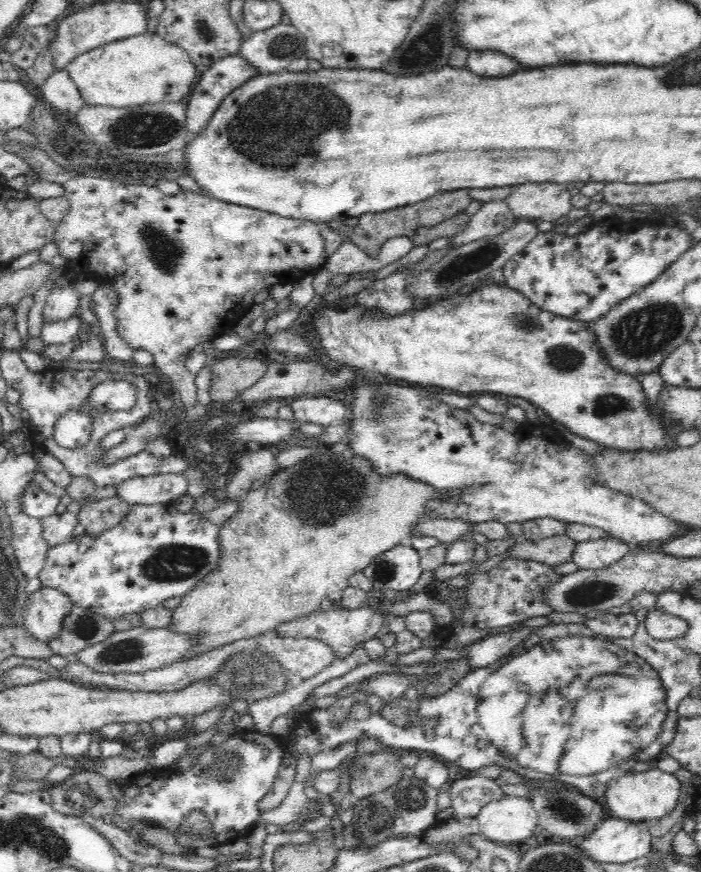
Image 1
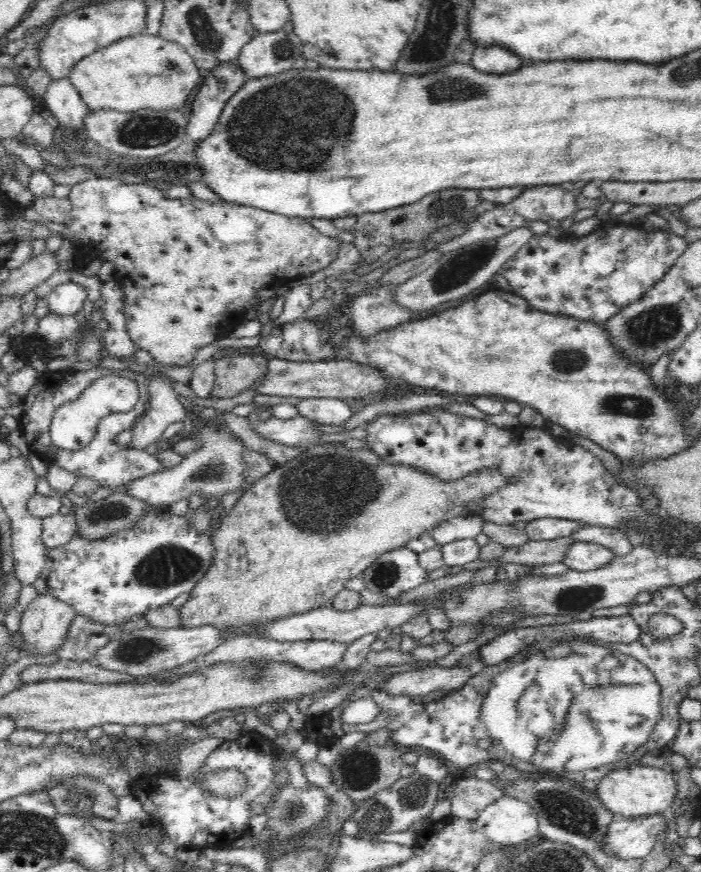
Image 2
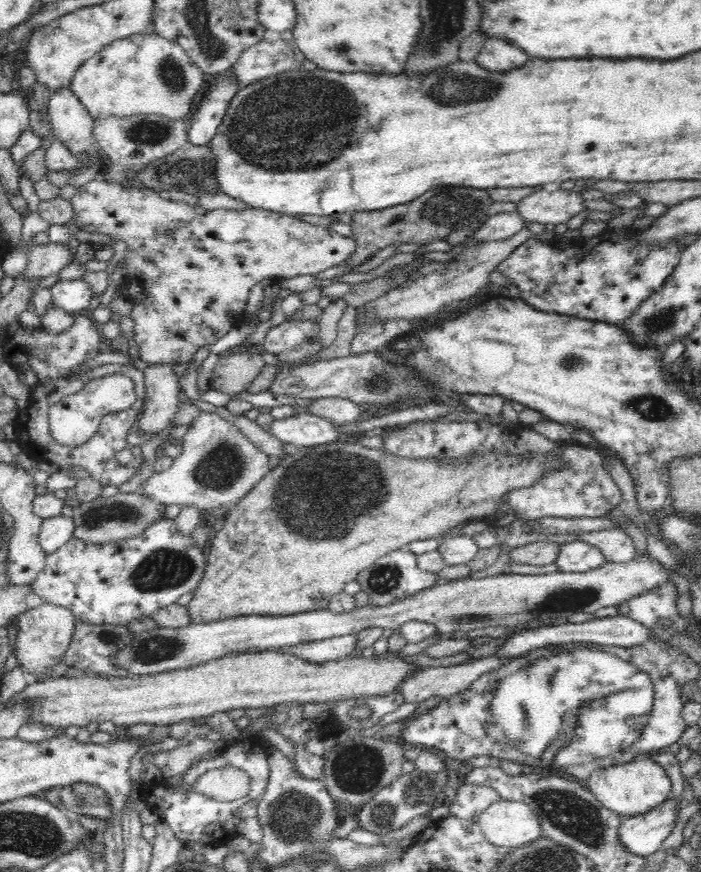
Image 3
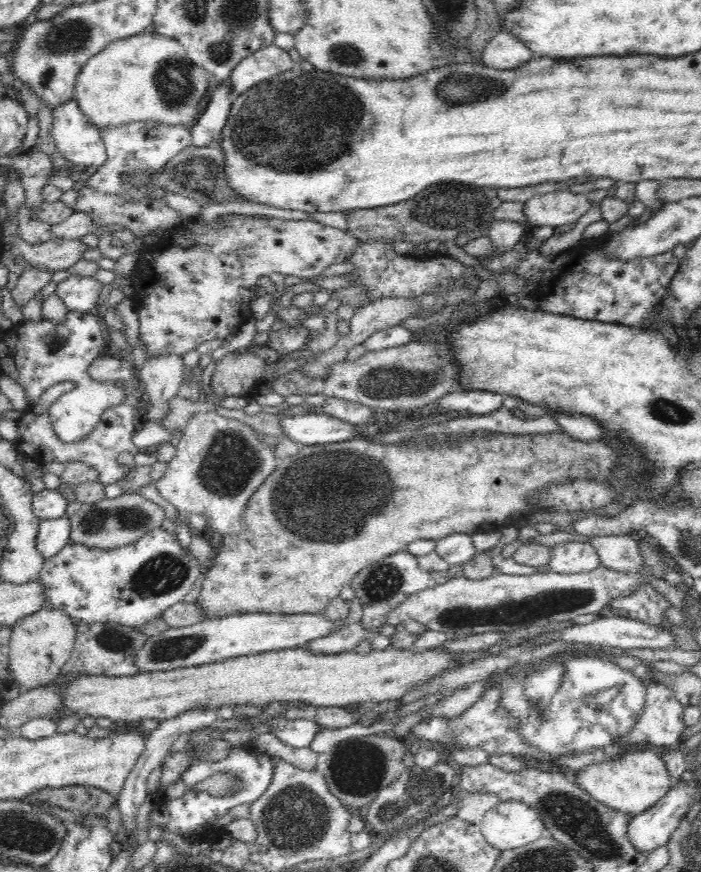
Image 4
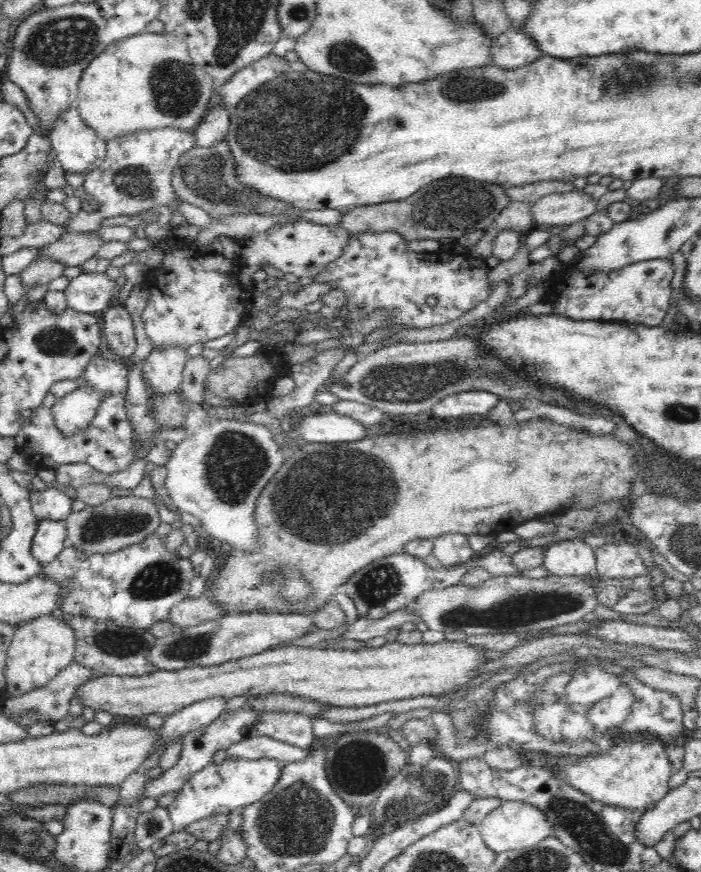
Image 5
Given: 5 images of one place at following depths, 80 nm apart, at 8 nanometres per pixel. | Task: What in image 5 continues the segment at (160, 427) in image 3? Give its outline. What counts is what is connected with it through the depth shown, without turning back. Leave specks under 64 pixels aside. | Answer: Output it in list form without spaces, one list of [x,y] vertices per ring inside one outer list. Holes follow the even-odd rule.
[[[180,346],[165,349],[154,347],[150,351],[143,362],[143,376],[154,396],[177,392],[188,357],[186,349]]]

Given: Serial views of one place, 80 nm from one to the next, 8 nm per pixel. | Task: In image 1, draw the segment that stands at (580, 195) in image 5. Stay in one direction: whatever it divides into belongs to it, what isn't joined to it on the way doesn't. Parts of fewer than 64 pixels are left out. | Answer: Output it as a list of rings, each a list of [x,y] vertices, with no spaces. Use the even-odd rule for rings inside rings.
[[[556,182],[520,184],[505,201],[515,217],[536,222],[556,221],[574,209],[569,190]]]

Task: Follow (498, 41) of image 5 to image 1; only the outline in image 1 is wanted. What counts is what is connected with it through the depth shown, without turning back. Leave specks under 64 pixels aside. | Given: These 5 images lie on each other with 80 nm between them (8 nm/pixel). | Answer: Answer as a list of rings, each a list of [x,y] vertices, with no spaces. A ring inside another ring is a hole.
[[[494,50],[469,51],[466,63],[477,76],[490,78],[510,76],[519,68],[516,59]]]

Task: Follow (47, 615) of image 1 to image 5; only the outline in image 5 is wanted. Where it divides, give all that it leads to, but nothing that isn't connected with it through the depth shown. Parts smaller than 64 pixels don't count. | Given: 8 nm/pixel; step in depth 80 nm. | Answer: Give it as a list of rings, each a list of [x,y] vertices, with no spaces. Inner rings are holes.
[[[50,614],[22,622],[16,627],[7,650],[7,663],[4,669],[7,699],[17,698],[46,686],[62,669],[74,662],[75,642],[72,628]]]

